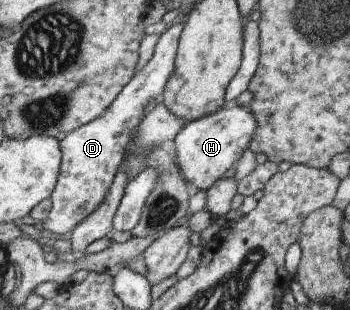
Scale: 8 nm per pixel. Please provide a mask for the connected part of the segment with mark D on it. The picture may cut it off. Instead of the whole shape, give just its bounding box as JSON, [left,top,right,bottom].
[42,22,185,239]

